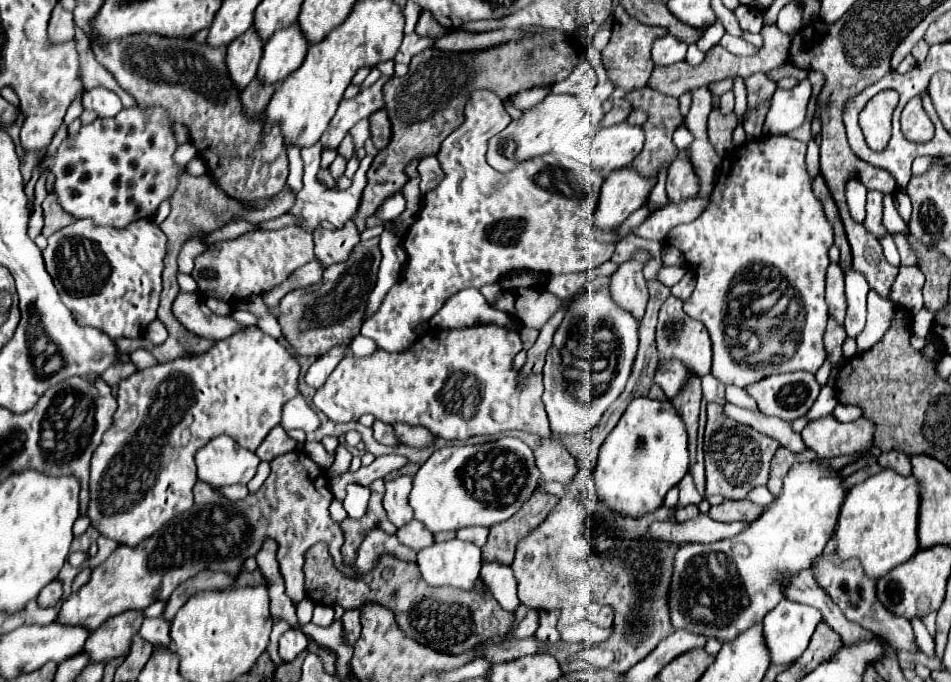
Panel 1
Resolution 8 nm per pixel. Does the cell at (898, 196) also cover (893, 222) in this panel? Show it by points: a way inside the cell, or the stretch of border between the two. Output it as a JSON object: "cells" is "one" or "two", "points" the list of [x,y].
{"cells":"two","points":[[893,194],[893,201],[895,203],[897,211],[899,211],[899,215],[901,215],[903,221],[908,222]]}

